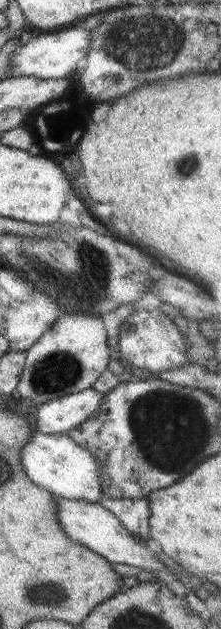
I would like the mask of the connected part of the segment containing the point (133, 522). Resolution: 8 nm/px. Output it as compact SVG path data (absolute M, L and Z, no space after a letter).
M111 497L101 498L100 504L112 511L137 540L145 540L148 543L150 538L150 509L146 498L141 499L113 499Z

